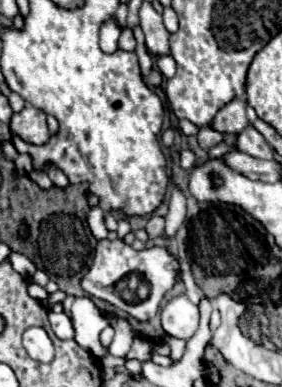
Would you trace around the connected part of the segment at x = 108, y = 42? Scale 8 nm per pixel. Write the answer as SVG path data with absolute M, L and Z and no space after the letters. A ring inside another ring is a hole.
M109 18L107 22L103 22L101 26L101 50L107 54L113 54L117 50L117 38L119 38L121 30L115 24L115 18Z

